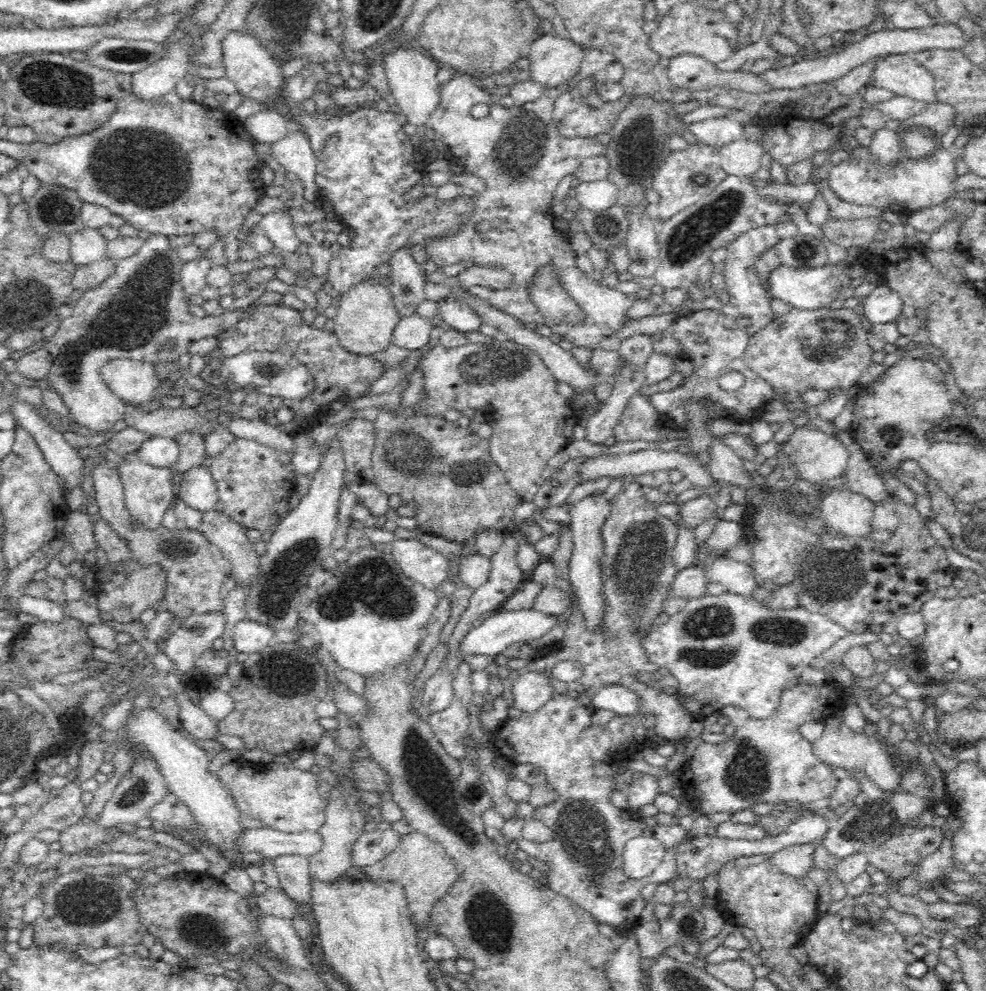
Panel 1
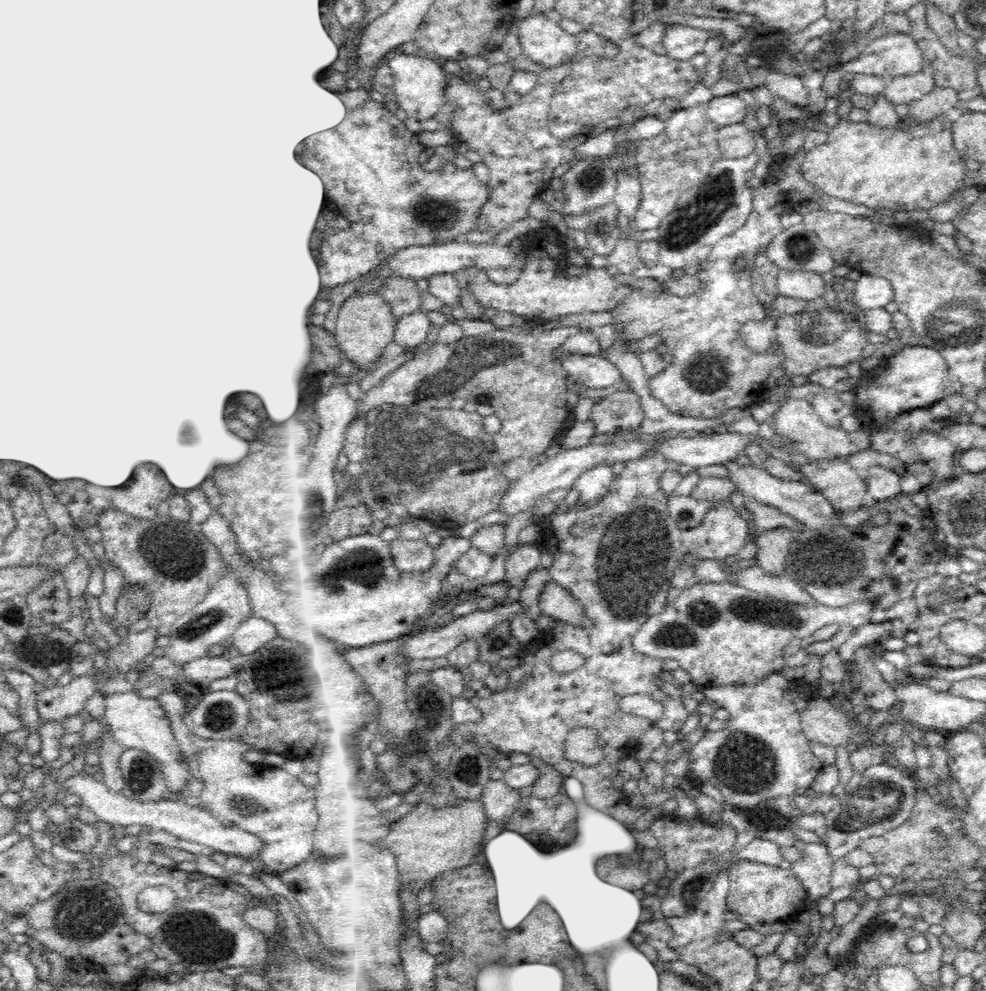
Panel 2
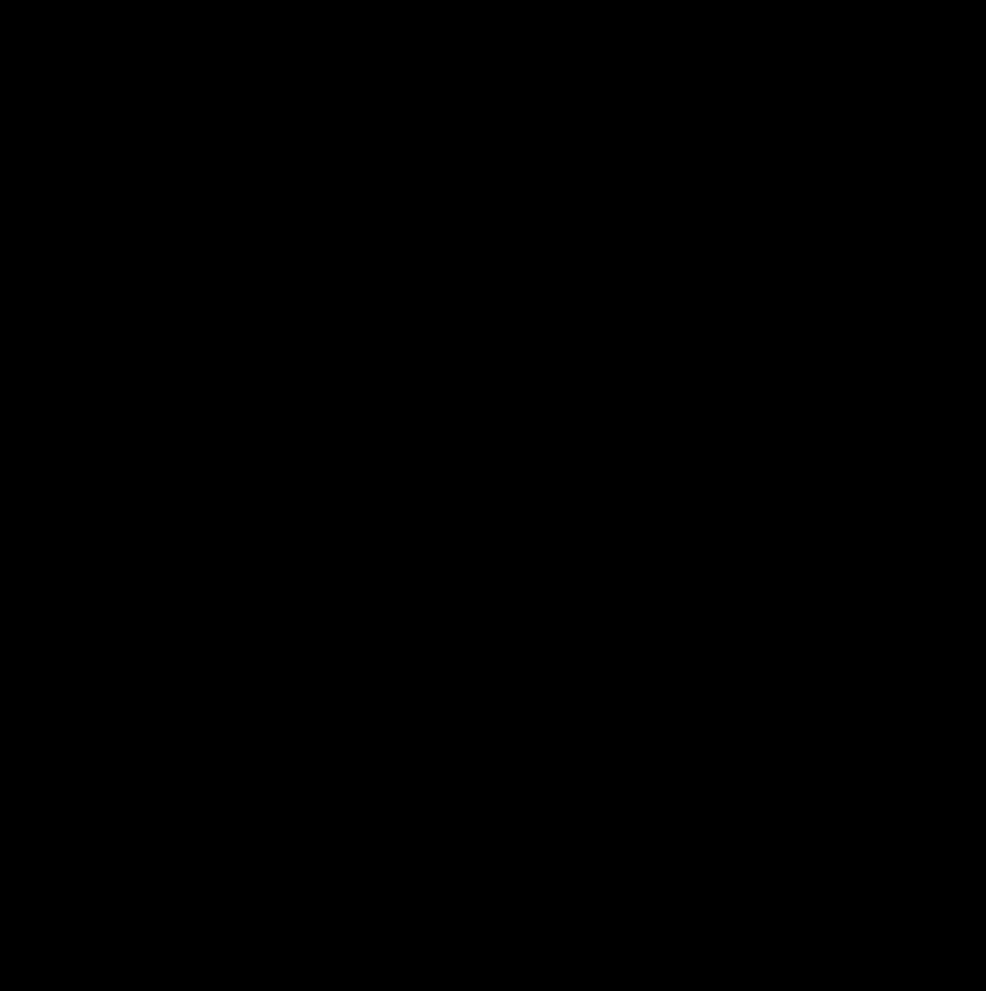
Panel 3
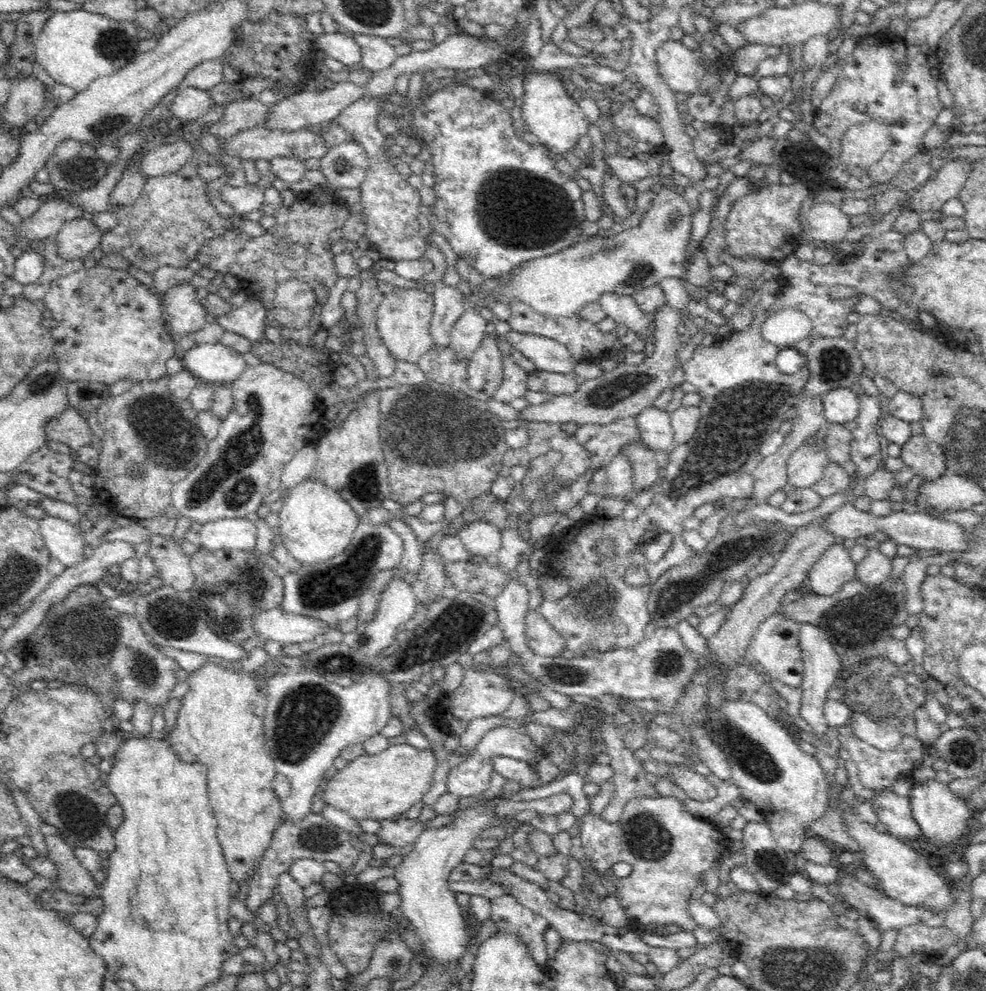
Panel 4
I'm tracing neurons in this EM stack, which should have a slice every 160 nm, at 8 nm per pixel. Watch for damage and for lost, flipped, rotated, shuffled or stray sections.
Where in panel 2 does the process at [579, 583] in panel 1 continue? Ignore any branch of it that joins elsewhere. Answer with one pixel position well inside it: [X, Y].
[593, 486]

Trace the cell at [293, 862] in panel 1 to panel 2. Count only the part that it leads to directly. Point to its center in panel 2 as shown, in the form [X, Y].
[269, 803]

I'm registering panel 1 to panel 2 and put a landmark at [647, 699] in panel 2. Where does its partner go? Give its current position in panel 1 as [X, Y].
[648, 707]

